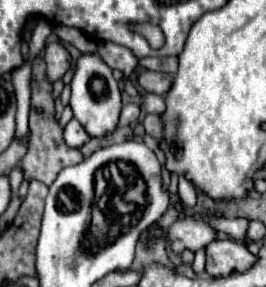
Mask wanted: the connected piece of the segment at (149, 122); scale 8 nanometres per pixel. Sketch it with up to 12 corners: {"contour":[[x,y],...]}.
{"contour":[[147,114],[142,125],[147,134],[162,140],[160,116]]}

